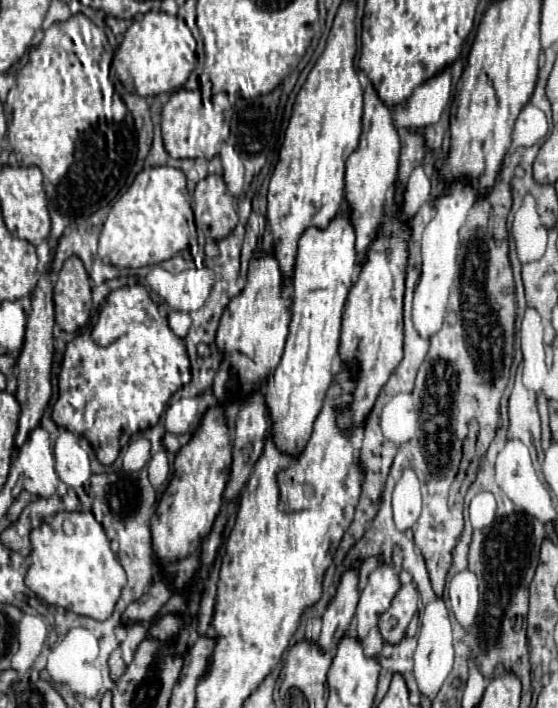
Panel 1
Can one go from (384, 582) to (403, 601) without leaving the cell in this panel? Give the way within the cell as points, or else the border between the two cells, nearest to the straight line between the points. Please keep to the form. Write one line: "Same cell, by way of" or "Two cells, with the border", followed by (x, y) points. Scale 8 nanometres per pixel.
Two cells, with the border (378, 626), (379, 617), (391, 606), (391, 601), (393, 600), (393, 597), (395, 597), (397, 591), (399, 591), (399, 589), (402, 586)

